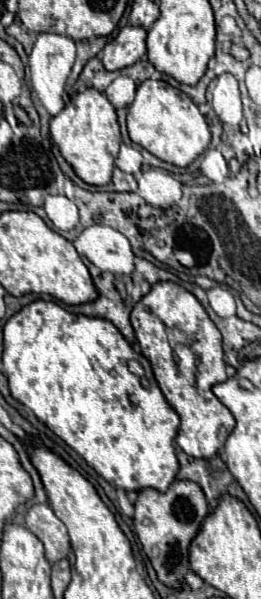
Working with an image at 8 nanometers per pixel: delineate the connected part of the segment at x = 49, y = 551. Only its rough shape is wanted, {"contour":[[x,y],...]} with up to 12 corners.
{"contour":[[47,503],[27,509],[25,525],[49,563],[69,555],[69,535]]}

